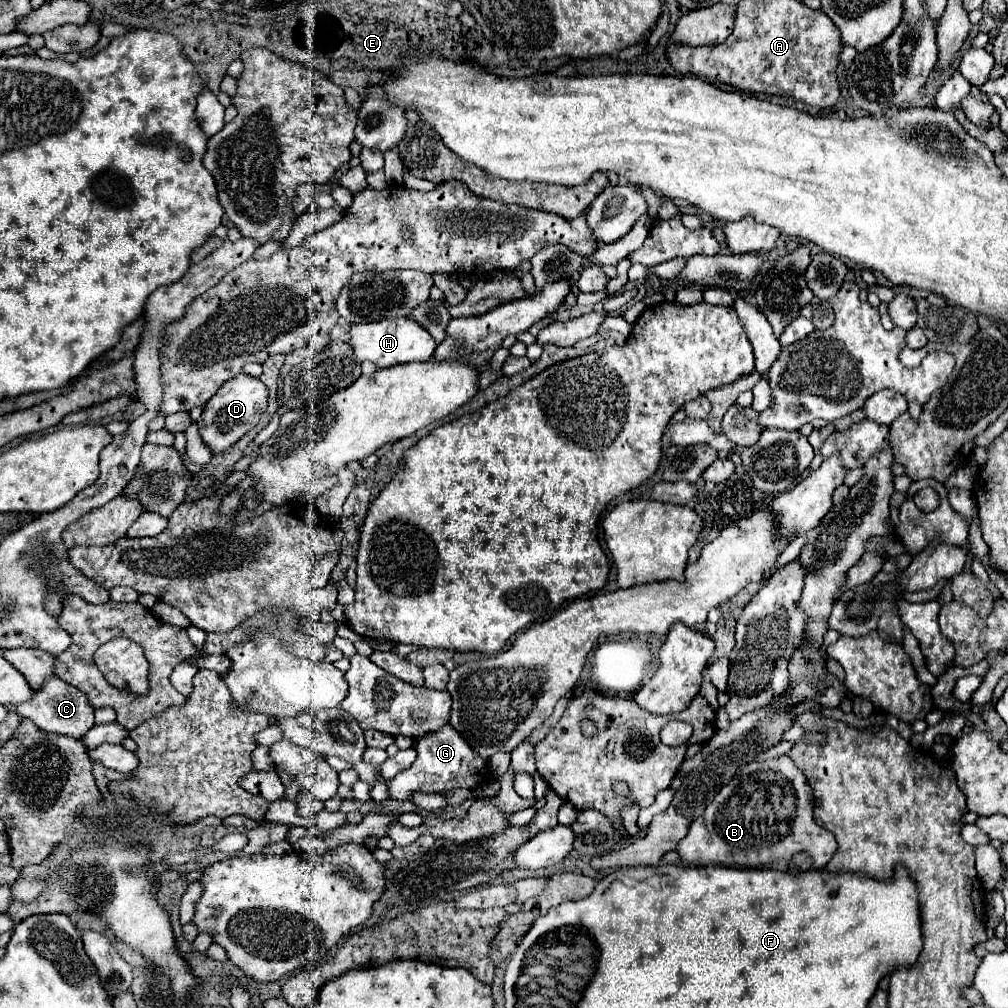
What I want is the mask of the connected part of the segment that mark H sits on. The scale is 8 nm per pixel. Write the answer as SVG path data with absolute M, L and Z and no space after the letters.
M383 319L375 323L361 323L351 327L351 347L359 361L373 361L377 367L393 367L411 361L427 361L437 343L431 333L411 319Z

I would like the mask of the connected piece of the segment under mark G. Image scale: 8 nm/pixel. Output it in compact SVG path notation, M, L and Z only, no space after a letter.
M451 725L441 727L441 731L435 731L433 735L425 735L425 739L415 741L417 759L415 763L401 771L397 777L385 781L389 789L389 799L395 801L411 801L413 793L449 793L453 789L475 789L481 779L487 777L489 771L489 759L479 757L465 739L461 739L459 731L455 731Z

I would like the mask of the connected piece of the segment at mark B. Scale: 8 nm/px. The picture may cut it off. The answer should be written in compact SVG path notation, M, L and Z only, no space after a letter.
M781 755L769 761L753 761L741 767L741 777L733 777L707 805L705 813L695 819L685 839L675 847L687 865L727 865L727 867L767 867L773 861L789 861L795 871L791 855L807 851L813 857L813 867L823 869L833 853L837 841L833 833L819 827L813 819L813 795L805 783L805 775L797 765Z

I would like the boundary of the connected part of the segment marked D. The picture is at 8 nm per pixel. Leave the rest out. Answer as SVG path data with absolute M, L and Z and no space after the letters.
M241 373L237 375L237 379L225 383L225 387L221 387L221 391L213 395L213 399L209 399L209 403L203 407L203 415L199 417L197 427L203 443L211 449L213 455L229 451L249 429L253 429L259 423L261 415L267 409L267 397L269 391L263 381L247 373Z

